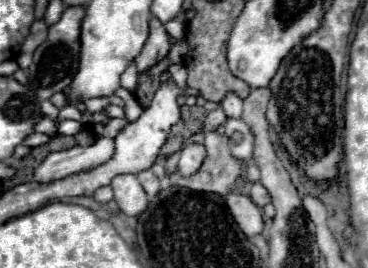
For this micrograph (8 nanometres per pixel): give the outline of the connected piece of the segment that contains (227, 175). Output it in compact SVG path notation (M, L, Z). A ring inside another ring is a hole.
M206 133L206 159L202 169L190 179L182 179L178 173L172 175L174 185L188 187L200 193L218 193L226 195L234 189L234 183L240 179L240 167L230 153L228 137L220 133Z

